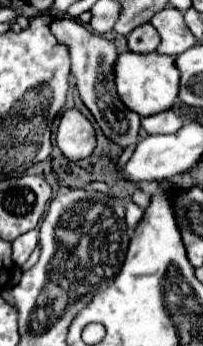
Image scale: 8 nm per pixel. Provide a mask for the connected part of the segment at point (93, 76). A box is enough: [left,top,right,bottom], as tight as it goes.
[49,17,141,147]

